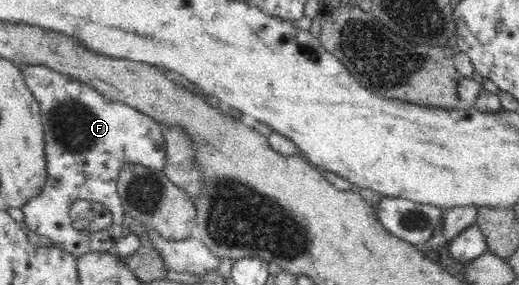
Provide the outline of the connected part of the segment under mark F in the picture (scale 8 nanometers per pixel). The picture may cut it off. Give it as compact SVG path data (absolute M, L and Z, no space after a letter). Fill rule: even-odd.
M21 65L26 86L40 104L42 123L45 132L46 168L48 177L46 185L40 190L40 195L32 197L30 203L24 203L21 211L25 217L25 224L38 235L52 240L54 246L75 255L77 258L92 251L114 251L118 239L126 232L124 228L125 211L121 198L117 193L117 182L120 171L126 163L139 164L154 171L164 170L166 167L166 140L162 136L162 129L150 116L111 98L103 96L93 87L63 73L40 65ZM79 200L100 203L109 214L109 224L102 230L81 232L71 223L70 207Z

